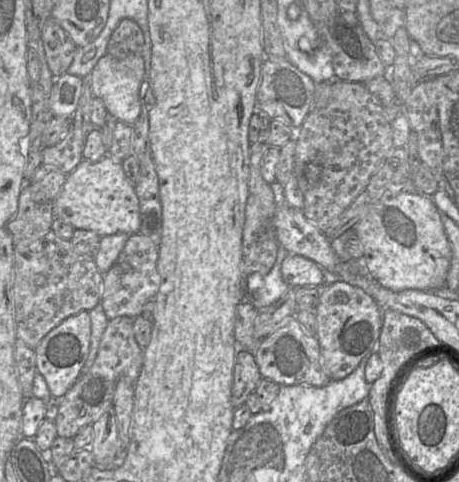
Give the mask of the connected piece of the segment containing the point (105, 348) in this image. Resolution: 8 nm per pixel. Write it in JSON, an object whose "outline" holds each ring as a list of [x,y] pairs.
{"outline":[[[119,316],[108,321],[100,340],[96,359],[90,369],[79,376],[67,393],[62,397],[55,425],[57,436],[74,438],[85,426],[96,422],[110,407],[117,380],[127,376],[137,380],[144,358],[144,349],[139,346],[133,331],[134,318]]]}

